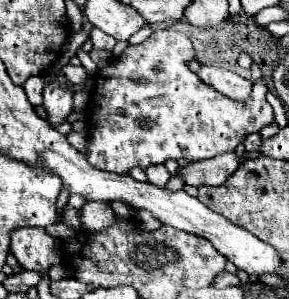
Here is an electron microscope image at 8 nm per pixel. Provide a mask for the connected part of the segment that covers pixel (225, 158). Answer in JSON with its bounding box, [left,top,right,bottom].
[178,153,238,187]

